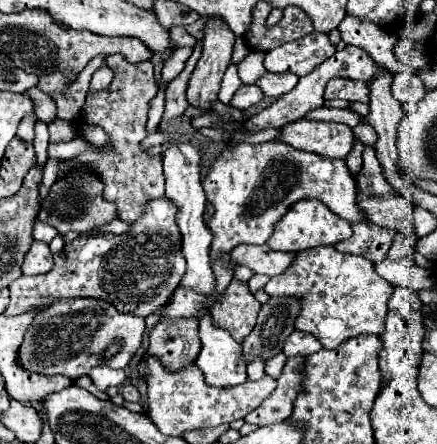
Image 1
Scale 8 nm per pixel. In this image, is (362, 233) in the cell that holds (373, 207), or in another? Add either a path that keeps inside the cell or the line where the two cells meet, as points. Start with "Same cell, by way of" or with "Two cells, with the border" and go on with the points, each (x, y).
Two cells, with the border (368, 222), (378, 224), (383, 228), (392, 229), (392, 231), (394, 231), (393, 241), (391, 242), (391, 247), (387, 252), (386, 259)

